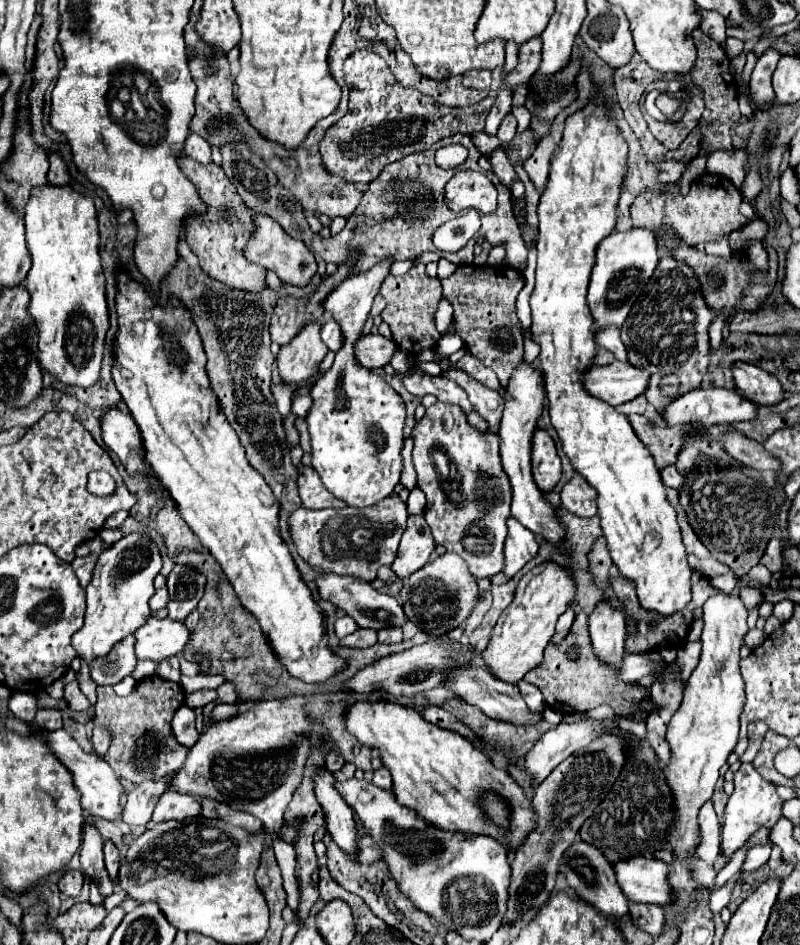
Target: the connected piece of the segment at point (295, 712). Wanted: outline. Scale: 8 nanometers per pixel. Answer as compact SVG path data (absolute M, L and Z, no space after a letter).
M290 696L284 704L278 700L264 700L232 720L216 722L198 736L184 766L170 780L170 790L178 794L218 800L234 810L244 810L256 816L264 824L282 870L288 906L294 912L298 908L298 886L294 874L296 854L294 848L280 838L280 828L284 824L284 810L292 798L292 792L302 780L308 744L316 744L316 738L312 738L316 726L312 726L306 716L302 708L304 702L306 700L302 696Z

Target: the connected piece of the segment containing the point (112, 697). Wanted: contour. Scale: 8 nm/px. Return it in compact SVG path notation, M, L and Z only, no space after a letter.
M158 676L144 678L136 684L134 692L126 698L120 698L112 686L98 686L98 702L96 702L96 716L92 720L94 726L106 726L112 730L112 744L104 756L104 760L112 766L112 770L134 784L140 784L144 780L158 780L166 776L168 772L180 768L174 762L170 762L170 750L168 744L178 744L170 720L174 712L184 702L184 692L180 684L162 680Z

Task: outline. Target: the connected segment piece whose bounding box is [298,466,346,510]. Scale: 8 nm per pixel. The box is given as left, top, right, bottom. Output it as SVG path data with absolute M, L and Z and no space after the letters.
M302 468L302 474L298 476L298 486L300 486L300 498L304 508L346 508L346 502L338 500L334 494L330 494L322 480L318 478L318 472L312 468Z

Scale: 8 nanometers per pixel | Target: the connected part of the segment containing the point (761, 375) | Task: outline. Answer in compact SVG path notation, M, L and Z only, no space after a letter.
M734 362L730 372L738 392L742 392L742 396L754 400L760 406L772 406L784 398L784 390L778 380L754 364Z

